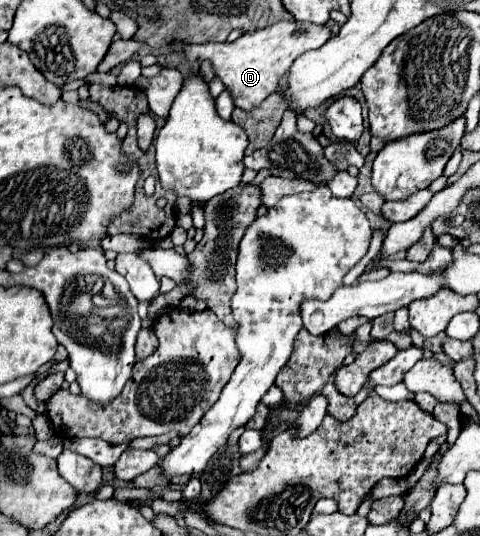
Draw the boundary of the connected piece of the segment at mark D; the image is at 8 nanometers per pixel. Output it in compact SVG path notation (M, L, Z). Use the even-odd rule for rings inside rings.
M277 22L265 30L255 30L243 34L235 42L223 44L195 44L183 46L181 52L187 62L209 60L213 64L215 76L225 84L225 90L231 92L235 106L241 110L257 108L269 94L279 88L281 76L285 76L291 64L305 54L307 50L321 48L331 38L327 26L317 26L311 22Z

